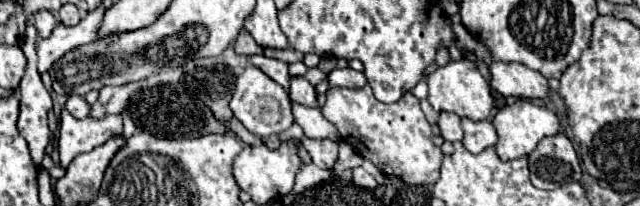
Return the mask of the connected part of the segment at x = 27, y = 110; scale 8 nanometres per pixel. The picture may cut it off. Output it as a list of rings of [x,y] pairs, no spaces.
[[[27,24],[23,30],[23,40],[21,40],[21,50],[27,56],[27,70],[25,76],[21,80],[19,86],[19,120],[17,120],[17,128],[19,134],[29,142],[31,146],[31,156],[35,160],[35,164],[41,164],[43,156],[45,156],[45,146],[49,144],[49,126],[47,126],[47,110],[51,108],[51,96],[45,90],[41,76],[37,72],[37,52],[35,52],[35,44],[37,44],[37,30],[33,28],[33,24]]]

